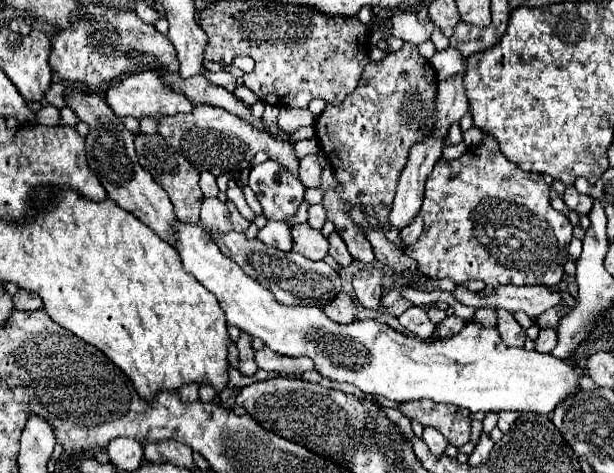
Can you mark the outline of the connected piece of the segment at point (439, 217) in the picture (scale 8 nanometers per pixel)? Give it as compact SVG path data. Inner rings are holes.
M485 135L485 139L477 145L477 147L471 147L463 157L459 159L453 159L453 161L447 161L447 159L439 159L433 167L433 171L429 173L427 181L425 181L425 199L423 199L423 207L419 211L419 215L423 217L425 221L425 229L421 233L421 237L409 245L405 249L405 255L409 255L411 259L415 259L419 263L419 271L423 275L427 275L429 279L453 279L457 285L465 283L467 279L479 279L483 281L487 287L485 291L491 291L491 287L497 287L497 285L527 285L527 283L559 283L561 281L561 275L563 275L563 265L567 263L567 245L569 241L573 239L573 225L569 223L569 219L565 215L561 215L559 211L555 211L551 207L551 199L549 199L549 187L547 183L543 181L543 175L539 173L527 173L523 169L519 169L515 163L507 161L507 157L501 153L499 149L499 143L493 135Z

